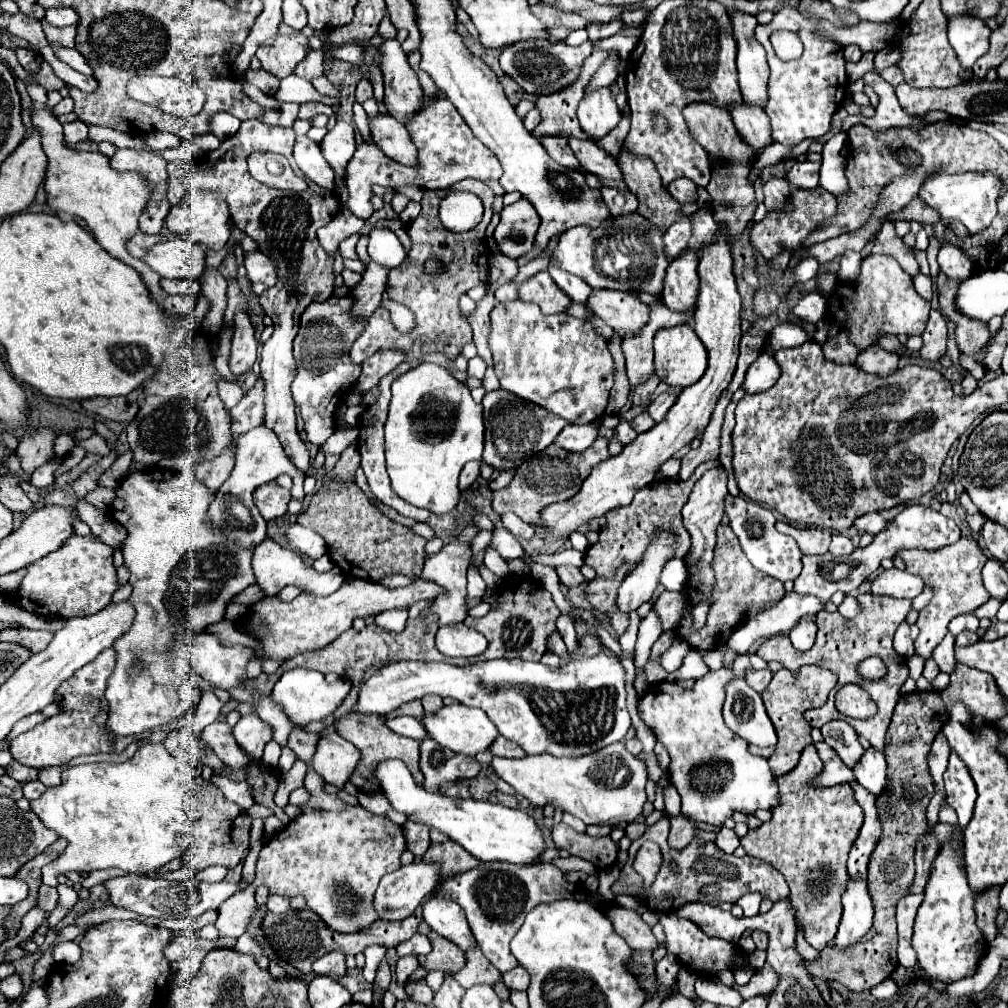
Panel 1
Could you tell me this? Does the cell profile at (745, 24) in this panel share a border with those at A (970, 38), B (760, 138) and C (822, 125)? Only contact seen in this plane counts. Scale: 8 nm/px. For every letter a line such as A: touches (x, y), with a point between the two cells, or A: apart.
A: apart
B: touches (752, 105)
C: touches (766, 63)

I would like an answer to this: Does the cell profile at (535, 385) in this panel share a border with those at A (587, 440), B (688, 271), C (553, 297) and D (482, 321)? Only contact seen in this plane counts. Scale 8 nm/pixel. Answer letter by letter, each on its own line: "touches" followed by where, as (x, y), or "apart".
A: touches (579, 424)
B: apart
C: touches (539, 308)
D: touches (489, 334)

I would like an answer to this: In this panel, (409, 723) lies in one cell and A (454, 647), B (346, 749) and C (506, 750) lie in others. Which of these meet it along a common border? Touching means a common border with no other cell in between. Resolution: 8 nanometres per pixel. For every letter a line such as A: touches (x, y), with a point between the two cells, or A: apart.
A: apart
B: apart
C: apart

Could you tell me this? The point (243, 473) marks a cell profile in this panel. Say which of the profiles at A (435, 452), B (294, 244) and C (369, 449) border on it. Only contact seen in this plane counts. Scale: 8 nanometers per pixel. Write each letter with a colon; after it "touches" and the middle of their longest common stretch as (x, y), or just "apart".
A: apart
B: touches (283, 449)
C: apart

